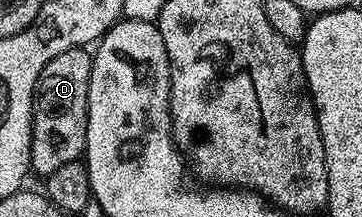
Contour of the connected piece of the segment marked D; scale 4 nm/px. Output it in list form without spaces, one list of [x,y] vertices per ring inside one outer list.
[[[88,48],[63,51],[63,55],[55,55],[37,80],[37,89],[33,92],[33,138],[31,139],[31,155],[29,168],[41,179],[51,176],[59,167],[72,161],[81,161],[85,152],[87,139],[87,91],[91,83],[91,67],[93,58]]]

